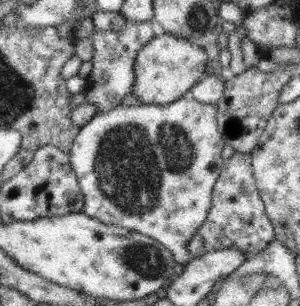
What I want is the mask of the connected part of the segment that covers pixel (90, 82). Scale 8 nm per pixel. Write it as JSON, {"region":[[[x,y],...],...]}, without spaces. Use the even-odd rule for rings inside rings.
{"region":[[[125,18],[125,23],[116,30],[99,31],[94,29],[89,36],[92,40],[92,74],[87,77],[84,90],[86,93],[85,102],[94,104],[97,108],[96,113],[110,112],[113,108],[120,105],[120,100],[124,96],[132,93],[134,84],[134,60],[138,51],[152,40],[154,31],[152,23],[132,22]]]}

